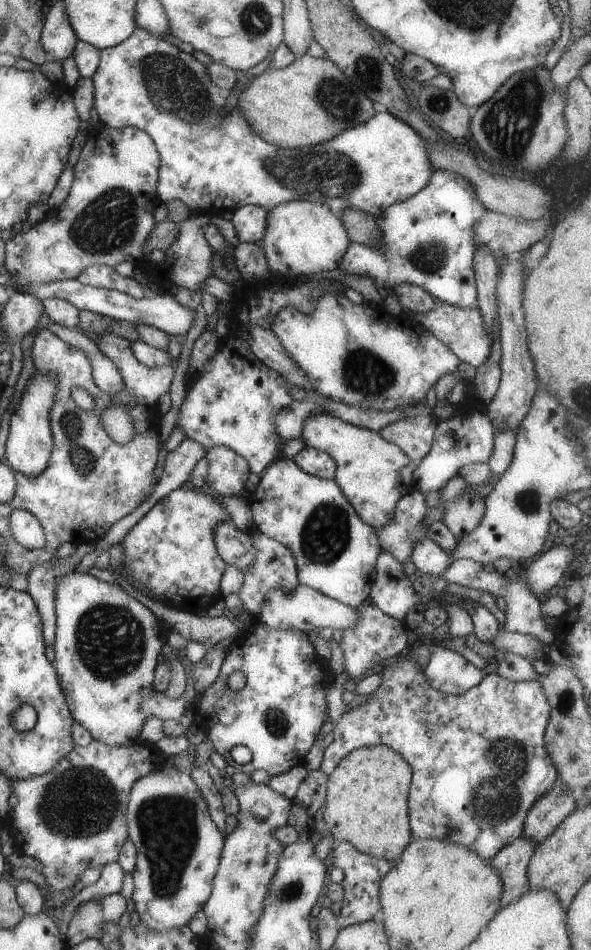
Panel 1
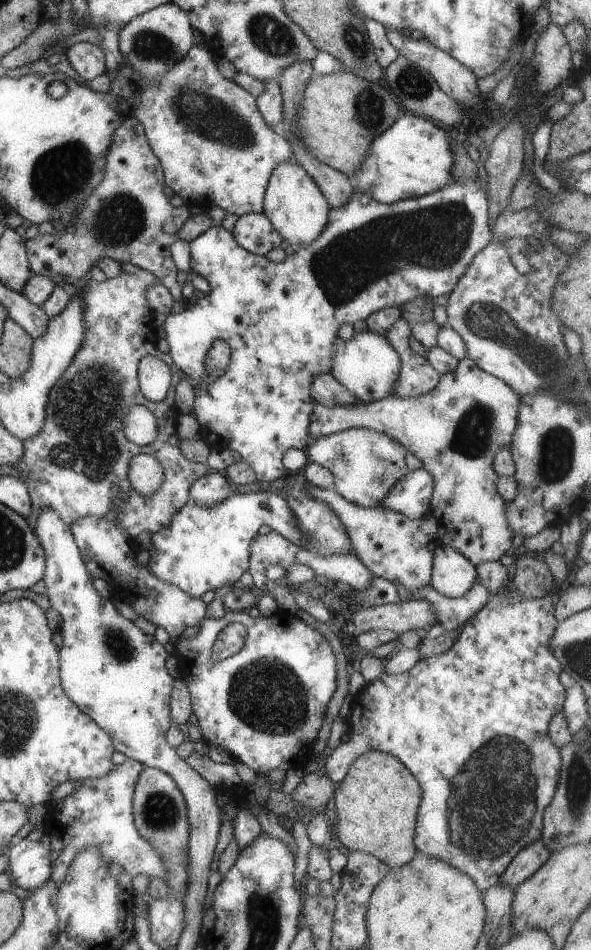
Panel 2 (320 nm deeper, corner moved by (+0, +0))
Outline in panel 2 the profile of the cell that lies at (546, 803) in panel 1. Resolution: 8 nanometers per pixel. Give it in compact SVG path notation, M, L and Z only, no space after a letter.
M537 839L532 845L523 847L517 852L499 876L498 883L515 890L516 886L531 876L531 873L534 873L549 855L550 852L542 845L542 841Z

